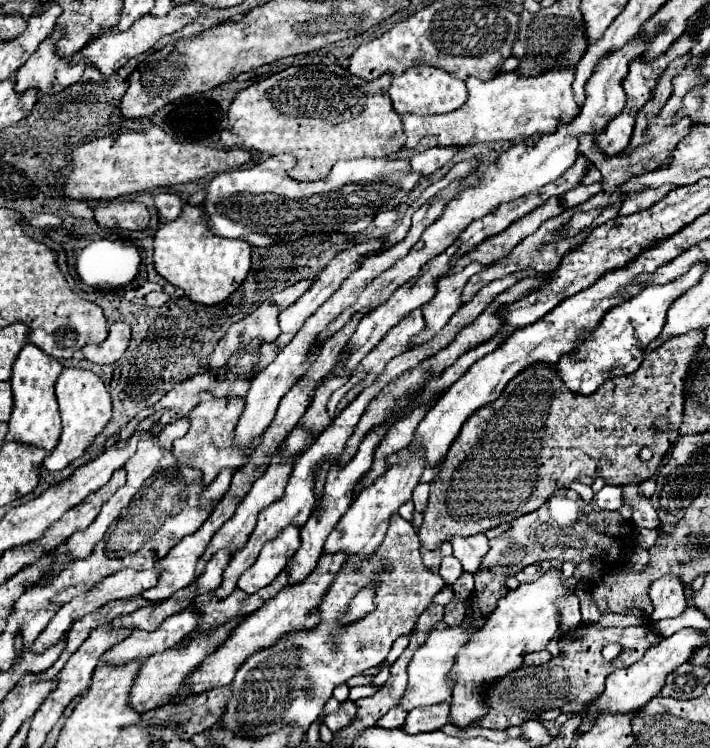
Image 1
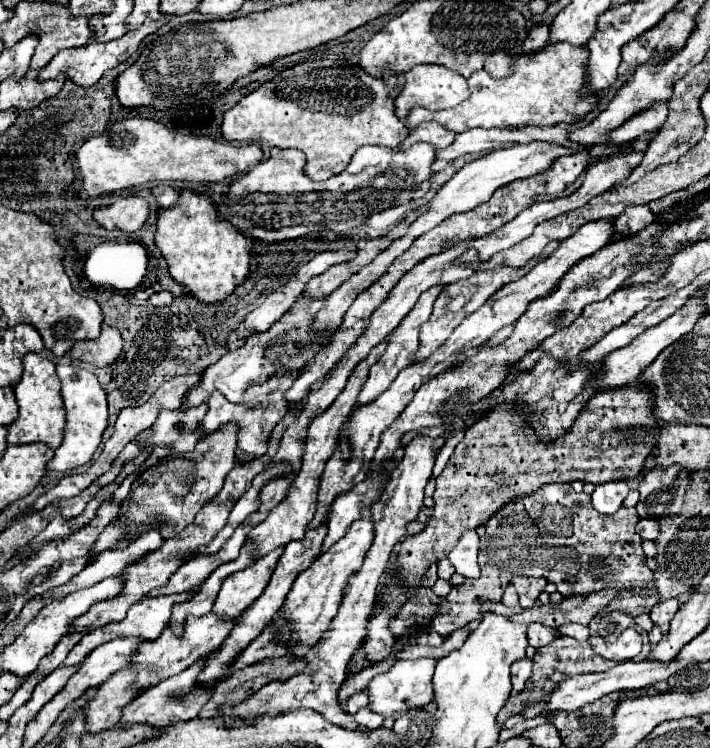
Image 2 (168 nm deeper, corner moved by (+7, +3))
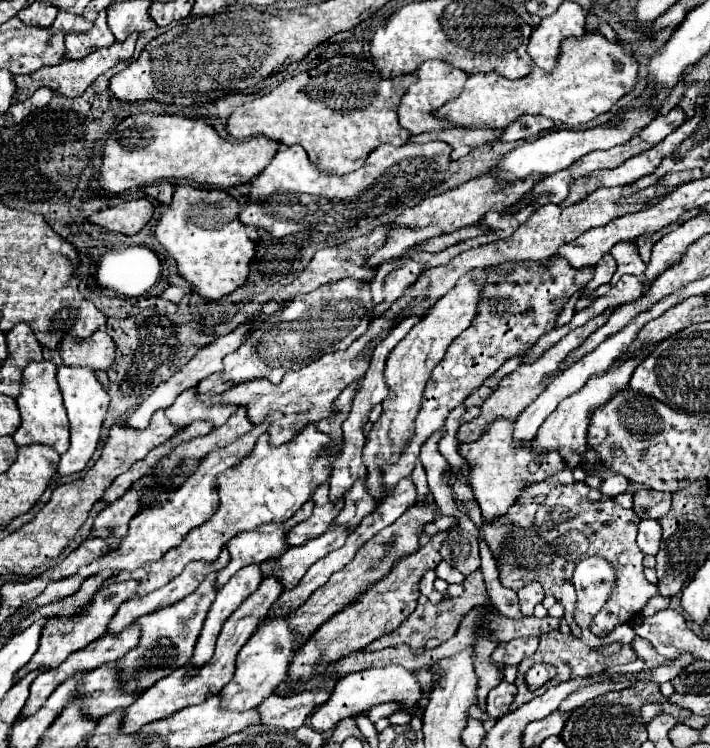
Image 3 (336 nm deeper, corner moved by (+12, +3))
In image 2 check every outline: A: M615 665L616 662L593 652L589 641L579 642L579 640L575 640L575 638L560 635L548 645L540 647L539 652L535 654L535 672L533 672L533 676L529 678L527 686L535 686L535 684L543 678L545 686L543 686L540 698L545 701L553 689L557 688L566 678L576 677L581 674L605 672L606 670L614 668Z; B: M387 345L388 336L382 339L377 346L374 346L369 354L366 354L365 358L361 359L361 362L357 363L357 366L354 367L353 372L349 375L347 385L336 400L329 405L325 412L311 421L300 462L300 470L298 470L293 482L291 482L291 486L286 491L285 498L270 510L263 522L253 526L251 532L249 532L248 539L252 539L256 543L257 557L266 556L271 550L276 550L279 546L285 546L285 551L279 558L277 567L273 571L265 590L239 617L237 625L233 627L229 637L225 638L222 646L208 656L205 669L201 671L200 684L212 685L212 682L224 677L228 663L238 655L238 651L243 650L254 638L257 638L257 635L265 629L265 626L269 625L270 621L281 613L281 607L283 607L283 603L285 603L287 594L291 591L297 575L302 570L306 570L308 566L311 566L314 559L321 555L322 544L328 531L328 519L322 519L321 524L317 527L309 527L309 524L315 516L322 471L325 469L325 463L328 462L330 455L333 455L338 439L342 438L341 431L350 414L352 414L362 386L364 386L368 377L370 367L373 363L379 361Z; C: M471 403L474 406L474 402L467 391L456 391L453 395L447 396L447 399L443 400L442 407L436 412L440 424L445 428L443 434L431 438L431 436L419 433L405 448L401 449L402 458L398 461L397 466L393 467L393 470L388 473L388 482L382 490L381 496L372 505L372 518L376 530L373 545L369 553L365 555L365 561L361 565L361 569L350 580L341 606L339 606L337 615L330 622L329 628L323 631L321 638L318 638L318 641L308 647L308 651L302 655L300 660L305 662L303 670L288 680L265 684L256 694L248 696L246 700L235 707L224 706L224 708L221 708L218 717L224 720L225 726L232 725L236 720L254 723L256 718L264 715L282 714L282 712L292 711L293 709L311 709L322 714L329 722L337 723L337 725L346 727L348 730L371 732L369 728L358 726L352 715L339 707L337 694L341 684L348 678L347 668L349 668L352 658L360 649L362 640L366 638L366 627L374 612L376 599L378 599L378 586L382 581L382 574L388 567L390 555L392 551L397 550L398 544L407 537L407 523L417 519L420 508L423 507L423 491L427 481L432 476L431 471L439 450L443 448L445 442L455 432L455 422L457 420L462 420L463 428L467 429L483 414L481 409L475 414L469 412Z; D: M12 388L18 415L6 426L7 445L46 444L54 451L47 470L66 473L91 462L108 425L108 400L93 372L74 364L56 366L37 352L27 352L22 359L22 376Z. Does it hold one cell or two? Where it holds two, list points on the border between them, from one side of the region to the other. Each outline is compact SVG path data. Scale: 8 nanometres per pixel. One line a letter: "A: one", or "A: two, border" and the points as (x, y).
A: one
B: two, border (308, 526), (302, 537), (289, 541), (285, 546)
C: one
D: two, border (56, 366), (55, 373), (59, 382), (65, 420), (60, 443), (53, 450)

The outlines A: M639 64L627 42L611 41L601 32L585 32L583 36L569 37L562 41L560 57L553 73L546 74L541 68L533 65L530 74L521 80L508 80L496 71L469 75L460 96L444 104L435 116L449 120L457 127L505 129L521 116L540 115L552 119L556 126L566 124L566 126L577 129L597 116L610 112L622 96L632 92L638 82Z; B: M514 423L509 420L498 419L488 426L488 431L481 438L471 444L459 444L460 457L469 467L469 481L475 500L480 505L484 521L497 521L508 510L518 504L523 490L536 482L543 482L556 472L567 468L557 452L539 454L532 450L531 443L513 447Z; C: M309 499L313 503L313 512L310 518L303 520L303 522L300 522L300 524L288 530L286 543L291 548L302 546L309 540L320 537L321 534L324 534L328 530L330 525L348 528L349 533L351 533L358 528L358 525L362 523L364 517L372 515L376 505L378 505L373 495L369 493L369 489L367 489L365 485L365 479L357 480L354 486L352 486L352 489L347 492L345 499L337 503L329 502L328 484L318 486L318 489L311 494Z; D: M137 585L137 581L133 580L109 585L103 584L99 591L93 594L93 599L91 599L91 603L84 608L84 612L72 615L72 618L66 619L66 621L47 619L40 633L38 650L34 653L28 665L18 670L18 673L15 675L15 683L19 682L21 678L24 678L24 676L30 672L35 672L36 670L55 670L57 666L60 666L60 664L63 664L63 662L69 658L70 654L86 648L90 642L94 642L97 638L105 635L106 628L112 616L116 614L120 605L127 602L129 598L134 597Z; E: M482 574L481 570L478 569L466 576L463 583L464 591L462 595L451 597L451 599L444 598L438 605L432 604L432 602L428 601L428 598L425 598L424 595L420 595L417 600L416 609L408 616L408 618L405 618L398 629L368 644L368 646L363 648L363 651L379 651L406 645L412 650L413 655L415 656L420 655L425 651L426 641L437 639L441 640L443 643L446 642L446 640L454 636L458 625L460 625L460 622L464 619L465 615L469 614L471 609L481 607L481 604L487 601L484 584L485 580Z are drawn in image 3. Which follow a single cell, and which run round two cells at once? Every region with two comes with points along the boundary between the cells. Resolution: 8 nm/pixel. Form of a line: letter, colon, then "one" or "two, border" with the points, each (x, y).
A: one
B: one
C: two, border (344, 500), (340, 511), (333, 519), (333, 524)
D: one
E: one

